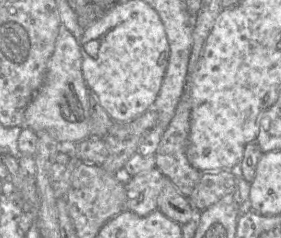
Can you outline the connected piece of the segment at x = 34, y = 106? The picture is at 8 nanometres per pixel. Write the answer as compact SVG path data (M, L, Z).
M61 23L54 52L47 62L44 82L25 110L23 127L38 134L48 133L61 145L72 146L90 136L89 100L79 42Z

